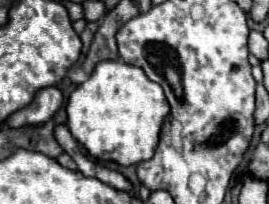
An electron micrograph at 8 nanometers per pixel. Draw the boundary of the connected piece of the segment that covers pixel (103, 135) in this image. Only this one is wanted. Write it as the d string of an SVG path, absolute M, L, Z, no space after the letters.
M106 60L98 62L92 76L70 94L66 112L72 136L94 158L130 166L154 156L170 104L166 102L162 86L152 82L142 68L118 60Z

